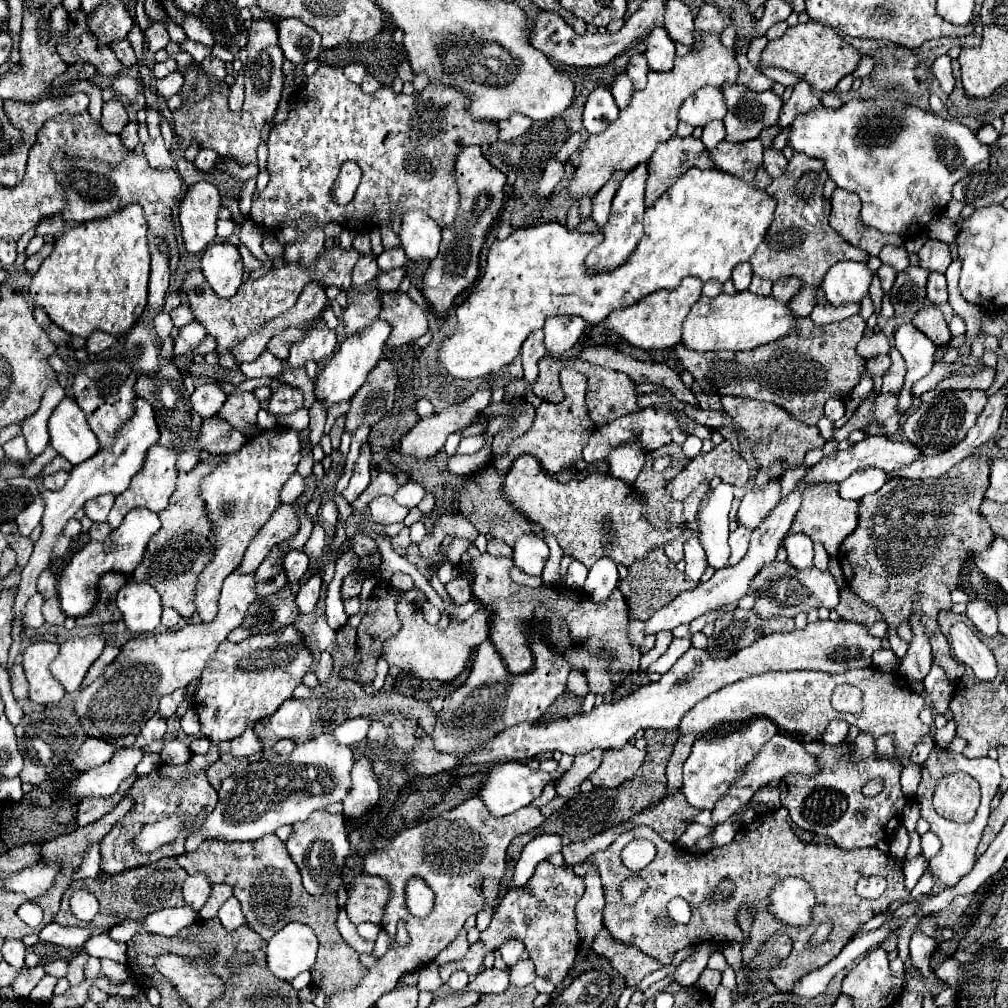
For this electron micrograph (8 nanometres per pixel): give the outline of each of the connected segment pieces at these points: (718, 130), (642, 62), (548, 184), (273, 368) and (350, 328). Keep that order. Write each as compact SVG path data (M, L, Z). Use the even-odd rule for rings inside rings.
M713 120L711 124L707 124L707 126L703 128L701 140L703 140L703 144L707 146L707 150L717 148L717 144L719 144L723 138L725 138L725 126L723 126L721 120Z
M643 54L631 56L631 60L629 60L629 64L627 64L627 76L633 80L635 90L645 88L645 84L647 84L647 72L649 72L647 58L645 58Z
M551 160L539 180L539 194L545 196L545 194L551 194L553 188L563 180L563 174L565 174L565 162L559 162L559 160Z
M265 350L255 362L243 362L239 368L247 378L279 378L283 374L283 360Z
M379 290L353 296L343 312L343 334L353 336L355 332L361 332L363 328L367 328L367 324L371 324L371 320L379 316L379 312L381 312Z

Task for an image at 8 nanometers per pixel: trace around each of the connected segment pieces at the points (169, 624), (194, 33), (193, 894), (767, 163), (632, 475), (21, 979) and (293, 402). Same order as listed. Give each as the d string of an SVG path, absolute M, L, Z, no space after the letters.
M165 608L165 610L163 610L161 624L163 624L167 630L169 630L169 628L177 628L177 624L179 624L181 620L183 620L183 618L181 618L179 614L175 614L175 612L173 612L173 608Z
M187 14L185 22L181 26L183 26L183 30L185 30L185 34L187 34L189 40L195 40L195 42L205 44L207 48L213 48L213 44L215 44L213 36L211 36L211 32L205 28L205 24L197 16Z
M203 874L187 876L187 880L183 884L183 896L185 896L187 906L191 906L193 910L203 908L203 904L211 896L211 882L209 882L209 878L203 876Z
M767 148L765 150L765 158L763 158L763 168L767 170L767 174L771 178L777 178L785 172L785 166L787 166L787 158L783 156L783 152L775 150L775 148Z
M631 442L631 444L623 444L623 446L617 446L611 454L609 454L609 464L611 464L611 470L609 474L627 482L627 484L633 484L637 474L641 472L643 464L645 464L645 452L641 448L641 444L637 442Z
M33 966L33 968L21 968L19 976L13 980L11 990L17 998L21 996L29 996L29 992L37 986L37 982L45 976L45 968L43 966Z
M283 384L269 398L267 412L273 414L273 416L287 416L287 414L291 414L299 408L303 408L303 394L297 388L289 388L287 384Z

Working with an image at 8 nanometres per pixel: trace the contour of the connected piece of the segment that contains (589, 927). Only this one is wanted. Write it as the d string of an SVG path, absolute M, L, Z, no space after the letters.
M577 864L573 866L573 872L583 878L585 882L585 894L575 906L575 916L577 916L577 932L581 938L581 948L589 950L597 932L603 928L603 888L601 888L601 878L599 872L589 864Z

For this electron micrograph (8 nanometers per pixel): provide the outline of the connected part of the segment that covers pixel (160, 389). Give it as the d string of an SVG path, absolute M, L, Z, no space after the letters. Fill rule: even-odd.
M171 336L167 340L163 340L161 356L165 360L159 366L159 370L153 372L153 374L141 374L137 378L135 392L137 392L139 398L145 398L155 408L157 424L159 424L159 430L161 430L159 444L167 446L167 448L179 448L181 450L181 456L177 460L177 470L191 470L201 460L201 456L199 456L201 448L199 448L197 436L199 436L203 420L199 416L195 416L195 410L191 408L189 392L183 386L183 372L171 362L171 358L173 358L173 338Z

